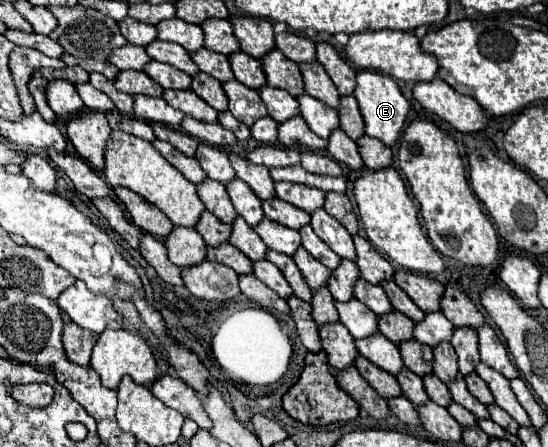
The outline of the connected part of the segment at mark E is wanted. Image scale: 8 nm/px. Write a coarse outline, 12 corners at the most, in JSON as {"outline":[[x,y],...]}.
{"outline":[[357,72],[365,134],[393,146],[409,116],[395,80]]}

